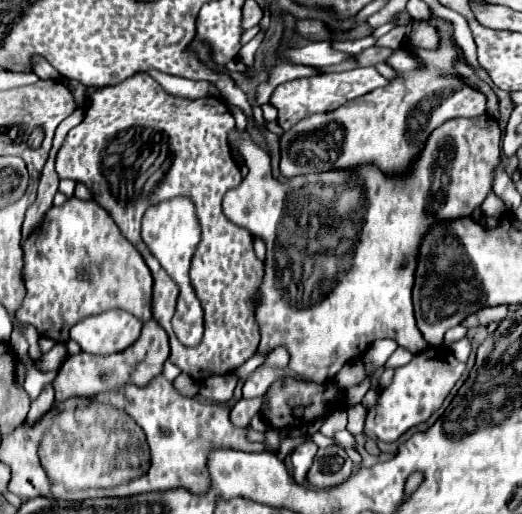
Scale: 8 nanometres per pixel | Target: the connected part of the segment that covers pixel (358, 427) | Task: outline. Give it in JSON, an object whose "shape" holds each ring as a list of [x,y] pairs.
{"shape":[[[354,405],[350,407],[350,413],[348,413],[348,425],[346,429],[356,437],[364,431],[365,417],[367,410],[362,405]]]}

